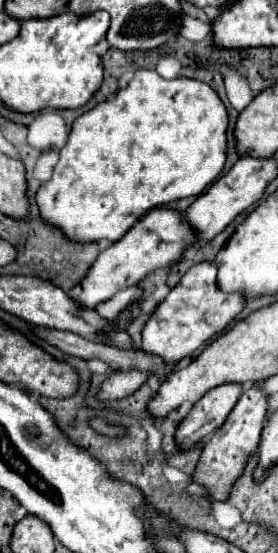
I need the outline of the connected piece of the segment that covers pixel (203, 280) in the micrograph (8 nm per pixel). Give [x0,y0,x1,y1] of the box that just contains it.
[142,263,246,363]

